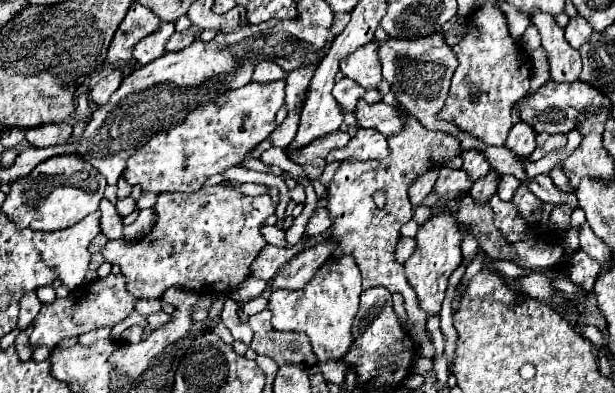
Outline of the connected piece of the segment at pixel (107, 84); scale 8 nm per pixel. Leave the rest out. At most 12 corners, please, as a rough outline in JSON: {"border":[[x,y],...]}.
{"border":[[114,69],[90,91],[94,105],[104,105],[124,73]]}

